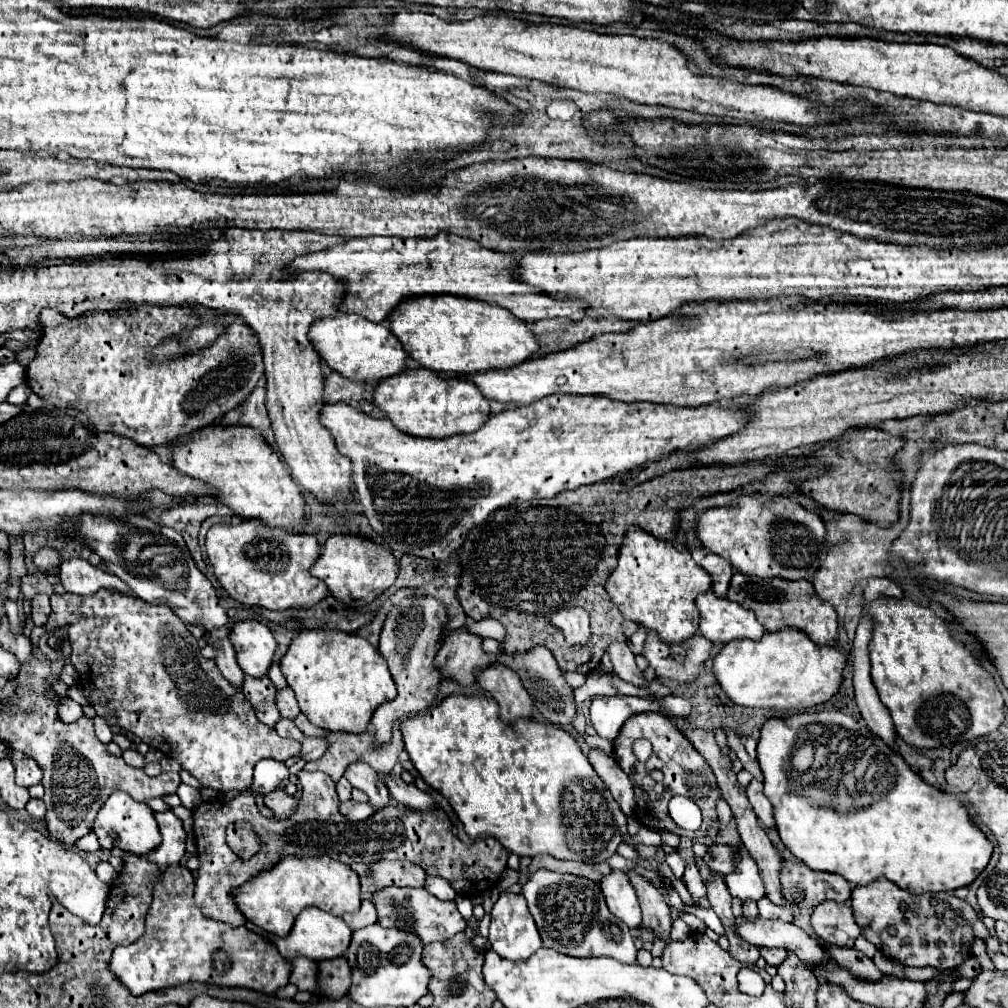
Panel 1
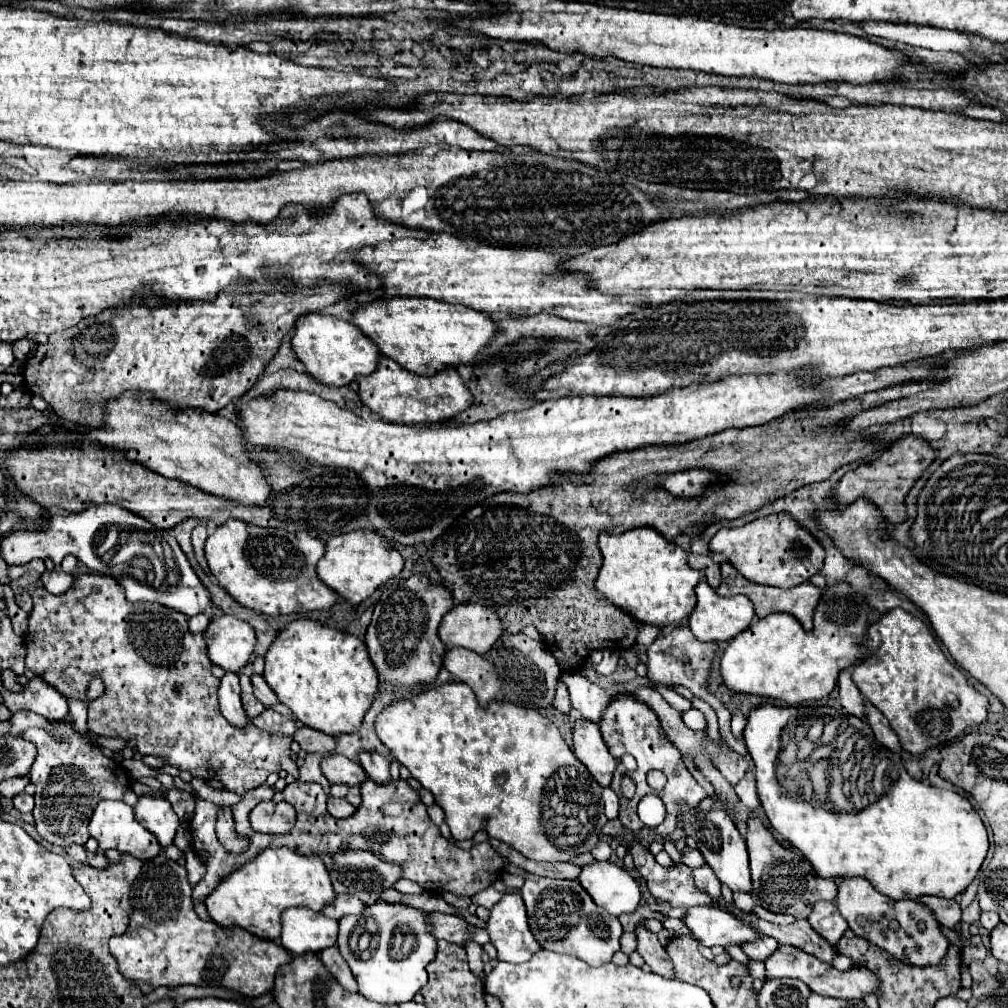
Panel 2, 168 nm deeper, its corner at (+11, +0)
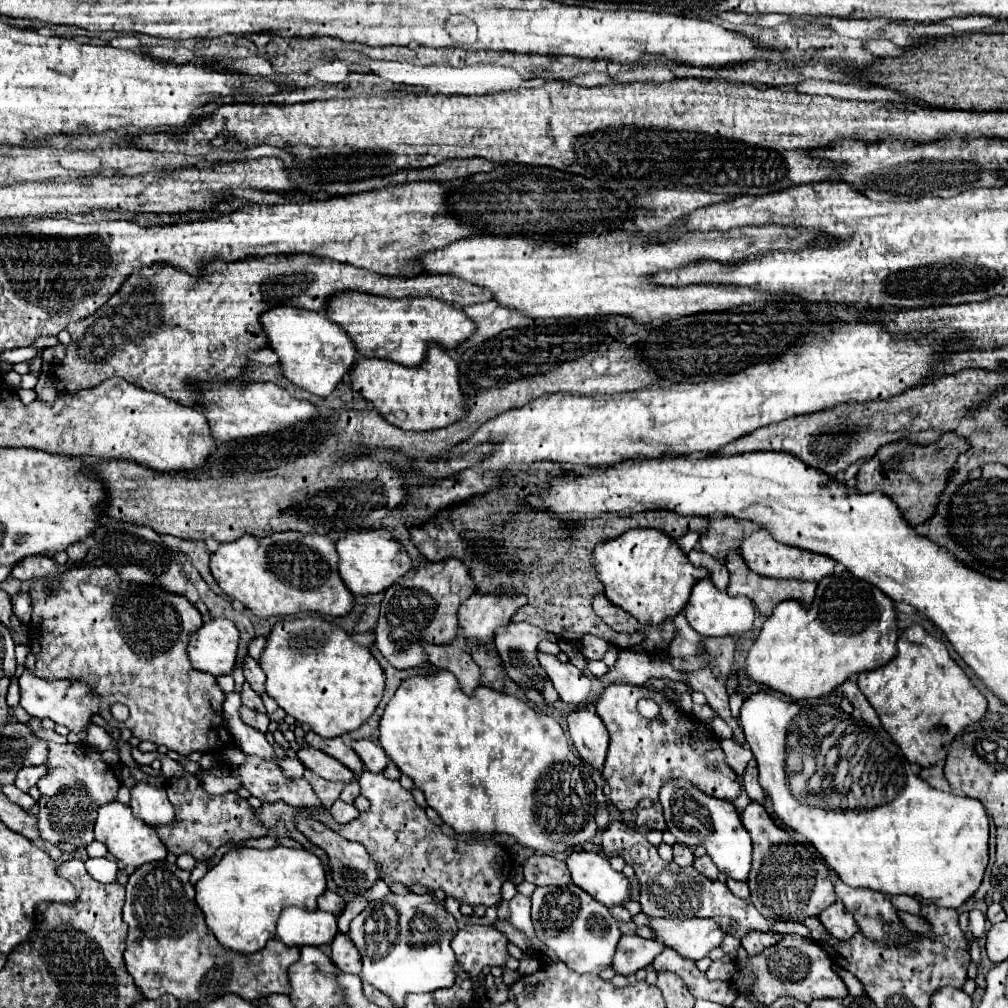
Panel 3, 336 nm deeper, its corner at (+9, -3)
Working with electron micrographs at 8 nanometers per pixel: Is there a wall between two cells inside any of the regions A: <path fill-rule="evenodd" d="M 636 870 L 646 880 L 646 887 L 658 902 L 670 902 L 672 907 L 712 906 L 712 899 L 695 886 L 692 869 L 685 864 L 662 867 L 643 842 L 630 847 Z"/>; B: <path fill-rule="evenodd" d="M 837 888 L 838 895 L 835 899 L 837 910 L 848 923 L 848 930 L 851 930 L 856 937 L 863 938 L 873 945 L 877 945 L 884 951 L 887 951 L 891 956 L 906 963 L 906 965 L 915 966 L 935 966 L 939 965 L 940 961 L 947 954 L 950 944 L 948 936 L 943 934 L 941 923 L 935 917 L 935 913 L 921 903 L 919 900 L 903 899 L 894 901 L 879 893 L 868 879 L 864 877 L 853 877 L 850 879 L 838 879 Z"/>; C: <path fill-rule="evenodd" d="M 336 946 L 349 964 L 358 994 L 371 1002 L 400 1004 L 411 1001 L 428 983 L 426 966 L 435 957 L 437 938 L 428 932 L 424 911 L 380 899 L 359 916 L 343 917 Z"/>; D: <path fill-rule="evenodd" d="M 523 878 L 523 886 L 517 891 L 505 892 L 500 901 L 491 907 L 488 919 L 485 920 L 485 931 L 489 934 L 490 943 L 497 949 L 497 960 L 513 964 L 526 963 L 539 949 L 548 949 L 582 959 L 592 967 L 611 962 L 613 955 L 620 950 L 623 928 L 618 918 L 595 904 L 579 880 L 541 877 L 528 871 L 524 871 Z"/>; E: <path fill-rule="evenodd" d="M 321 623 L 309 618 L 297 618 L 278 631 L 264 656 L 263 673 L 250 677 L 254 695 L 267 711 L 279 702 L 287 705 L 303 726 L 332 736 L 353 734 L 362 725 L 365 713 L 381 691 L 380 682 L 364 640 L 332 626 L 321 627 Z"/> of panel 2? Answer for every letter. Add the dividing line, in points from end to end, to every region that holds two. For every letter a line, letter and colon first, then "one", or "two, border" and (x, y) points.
A: one
B: one
C: one
D: two, border (518, 891), (525, 907), (528, 929), (542, 948)
E: two, border (262, 673), (265, 682), (280, 701)

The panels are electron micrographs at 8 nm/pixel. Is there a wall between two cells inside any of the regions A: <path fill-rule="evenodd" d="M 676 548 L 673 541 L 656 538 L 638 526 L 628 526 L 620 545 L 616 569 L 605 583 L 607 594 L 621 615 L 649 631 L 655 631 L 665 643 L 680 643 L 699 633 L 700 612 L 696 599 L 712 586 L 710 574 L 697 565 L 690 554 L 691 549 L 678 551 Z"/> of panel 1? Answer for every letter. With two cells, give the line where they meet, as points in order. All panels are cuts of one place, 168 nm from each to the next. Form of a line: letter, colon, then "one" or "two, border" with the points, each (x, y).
A: one

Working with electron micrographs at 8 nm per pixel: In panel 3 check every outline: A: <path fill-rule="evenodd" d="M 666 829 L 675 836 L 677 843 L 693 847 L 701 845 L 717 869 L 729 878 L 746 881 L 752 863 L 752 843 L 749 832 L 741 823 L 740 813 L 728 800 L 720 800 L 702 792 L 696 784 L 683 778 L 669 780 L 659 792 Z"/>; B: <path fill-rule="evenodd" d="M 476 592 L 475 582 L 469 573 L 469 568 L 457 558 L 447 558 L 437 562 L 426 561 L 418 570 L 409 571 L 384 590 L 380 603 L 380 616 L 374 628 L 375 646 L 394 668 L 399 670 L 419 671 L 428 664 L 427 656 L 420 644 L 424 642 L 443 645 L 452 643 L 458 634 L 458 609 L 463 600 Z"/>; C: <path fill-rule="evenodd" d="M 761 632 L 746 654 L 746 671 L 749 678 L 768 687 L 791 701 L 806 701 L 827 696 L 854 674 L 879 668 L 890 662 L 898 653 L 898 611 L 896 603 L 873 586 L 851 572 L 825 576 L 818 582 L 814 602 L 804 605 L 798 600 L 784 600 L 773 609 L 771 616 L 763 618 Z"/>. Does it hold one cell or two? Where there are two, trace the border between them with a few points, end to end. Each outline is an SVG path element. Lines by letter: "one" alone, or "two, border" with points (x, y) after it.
A: one
B: one
C: one

